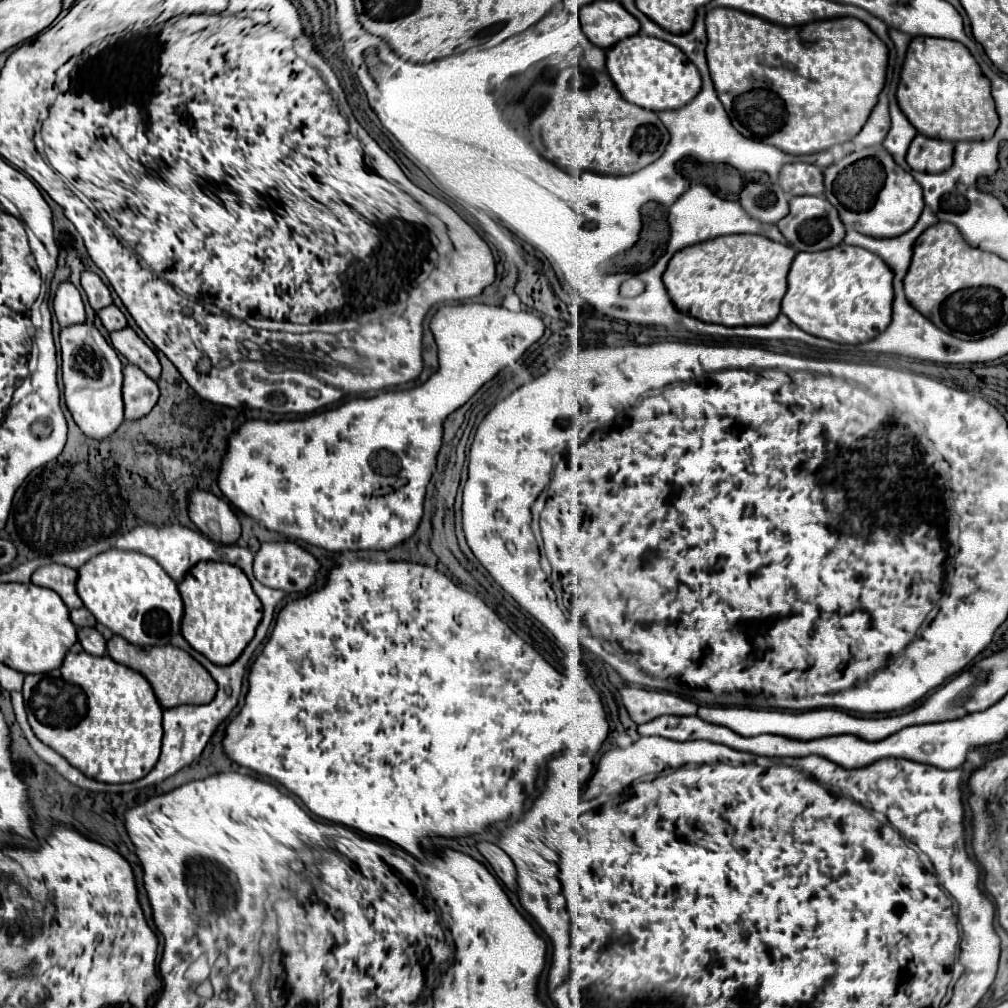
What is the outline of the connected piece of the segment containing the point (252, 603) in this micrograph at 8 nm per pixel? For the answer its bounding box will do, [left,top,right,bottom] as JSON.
[179,561,261,665]

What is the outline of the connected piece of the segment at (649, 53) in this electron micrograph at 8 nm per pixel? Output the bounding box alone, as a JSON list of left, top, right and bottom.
[607,33,701,111]

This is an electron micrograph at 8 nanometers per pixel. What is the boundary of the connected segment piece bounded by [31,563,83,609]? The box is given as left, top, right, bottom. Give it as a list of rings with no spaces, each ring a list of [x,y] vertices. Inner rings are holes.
[[[55,563],[39,567],[31,577],[31,583],[53,589],[69,609],[83,607],[83,601],[79,599],[79,595],[75,591],[75,581],[77,581],[75,569],[71,569],[67,565],[55,565]]]

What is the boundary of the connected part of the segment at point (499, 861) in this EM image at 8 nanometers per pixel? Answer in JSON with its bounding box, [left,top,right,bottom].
[477,843,517,891]

